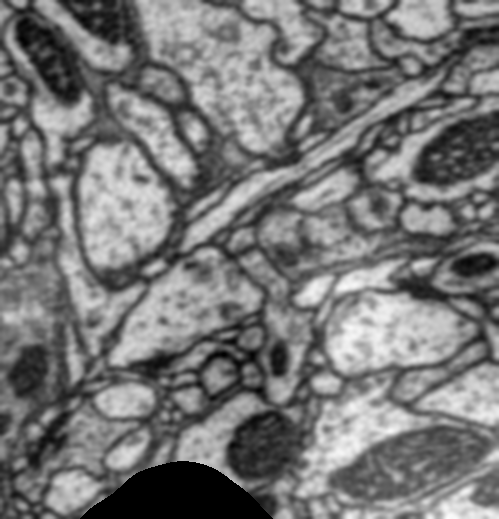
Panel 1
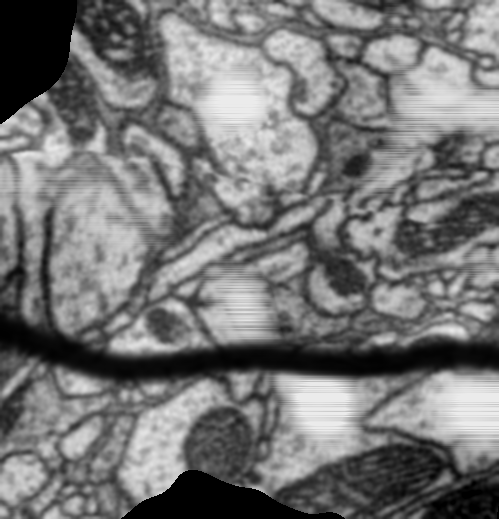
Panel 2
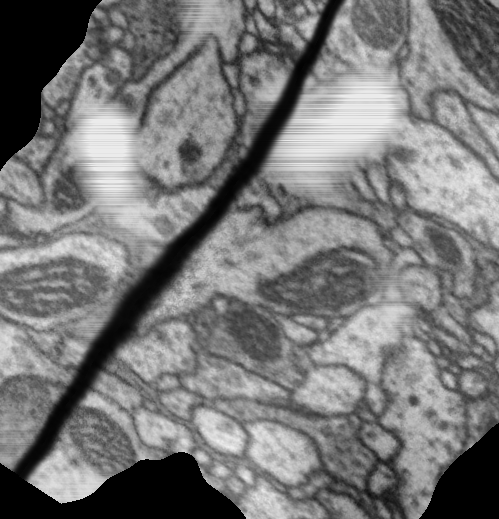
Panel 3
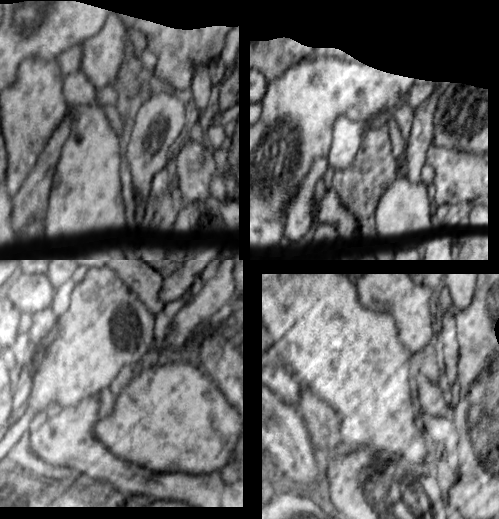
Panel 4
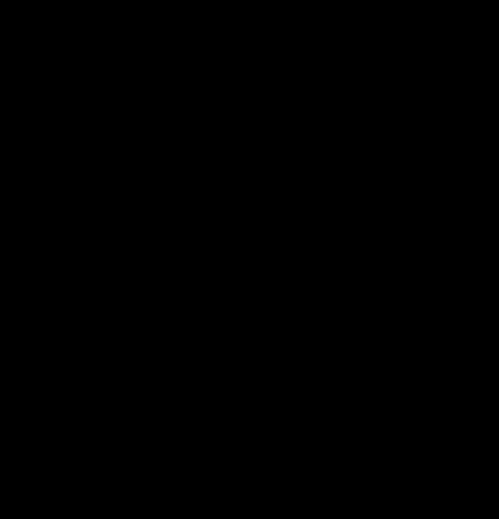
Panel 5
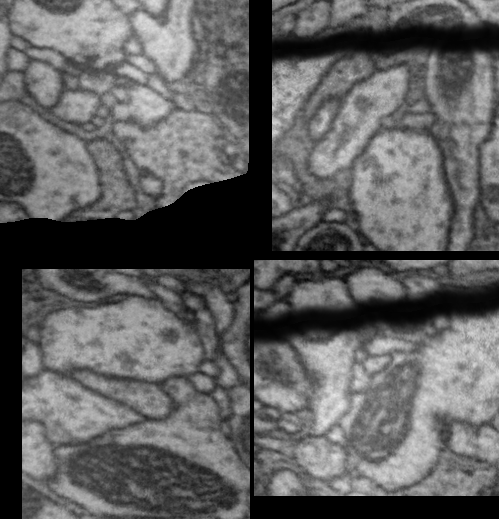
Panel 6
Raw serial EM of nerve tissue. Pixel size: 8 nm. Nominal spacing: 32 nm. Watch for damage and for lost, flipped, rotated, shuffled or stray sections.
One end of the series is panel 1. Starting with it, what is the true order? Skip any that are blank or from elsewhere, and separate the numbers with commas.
1, 2, 4, 6, 3

